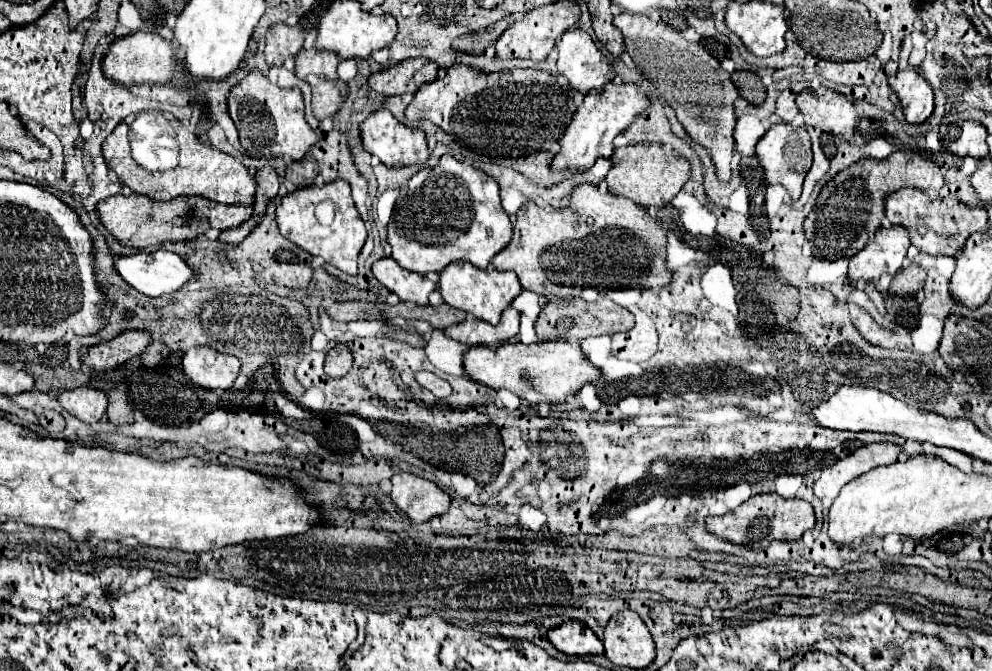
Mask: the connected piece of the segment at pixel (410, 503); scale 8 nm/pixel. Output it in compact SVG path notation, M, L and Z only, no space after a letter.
M399 472L391 482L391 498L395 506L415 524L429 522L431 518L445 514L451 504L449 494L445 494L437 484L411 472Z

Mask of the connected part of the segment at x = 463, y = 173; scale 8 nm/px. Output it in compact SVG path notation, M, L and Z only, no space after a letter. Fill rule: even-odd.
M441 156L439 164L431 170L419 170L407 186L401 188L401 196L395 204L391 222L387 226L387 244L393 248L391 258L405 270L427 274L441 272L453 262L471 262L475 268L487 268L491 258L509 244L513 236L513 226L505 210L501 208L499 184L485 172L467 166L453 156Z

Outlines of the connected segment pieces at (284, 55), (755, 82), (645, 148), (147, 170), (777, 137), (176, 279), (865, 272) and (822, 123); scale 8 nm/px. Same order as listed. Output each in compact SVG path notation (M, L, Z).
M273 24L267 30L267 44L265 44L265 60L269 66L283 66L287 58L297 56L297 52L303 46L305 30L297 26L287 24Z
M737 70L737 72L731 74L731 82L739 90L741 98L751 100L751 104L755 104L755 106L763 104L765 96L767 96L767 88L763 86L763 82L761 82L761 78L757 74L745 72L745 70Z
M629 144L623 148L615 148L611 162L613 166L605 178L609 192L629 198L643 208L667 206L681 190L681 186L689 180L691 172L689 164L683 158L675 158L673 154L663 152L663 148L657 144Z
M139 112L135 116L127 116L119 124L119 138L111 136L103 142L103 158L109 170L115 172L119 182L131 188L137 194L149 196L151 200L173 200L179 196L203 196L221 204L241 204L251 206L255 198L255 180L249 170L233 156L215 150L209 144L201 144L193 132L189 132L179 120L175 120L169 112Z
M775 124L771 126L757 142L755 146L755 154L759 158L759 164L763 168L765 174L765 182L767 184L781 184L787 188L787 192L791 194L791 200L797 200L801 196L801 186L803 186L803 178L811 168L811 140L809 134L805 130L805 126L793 128L791 124Z
M167 250L119 256L115 260L115 270L131 288L145 296L175 292L195 276L175 252Z
M903 226L877 230L871 236L871 242L867 242L867 246L851 258L847 282L875 282L881 274L893 276L901 268L909 244L909 234L903 230Z
M803 90L797 96L797 106L805 116L805 126L819 128L833 136L843 136L847 142L853 142L857 130L857 110L847 96L831 90Z

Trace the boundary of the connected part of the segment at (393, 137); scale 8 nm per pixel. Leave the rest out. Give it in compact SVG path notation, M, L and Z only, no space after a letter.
M377 110L373 112L363 124L361 124L361 138L363 138L363 148L377 156L381 164L389 168L405 168L405 166L423 166L429 160L429 150L427 150L427 140L425 132L419 128L409 128L397 122L397 118L389 110Z

